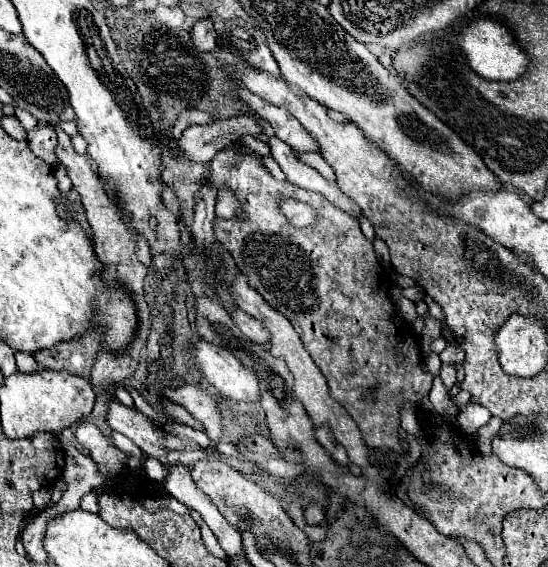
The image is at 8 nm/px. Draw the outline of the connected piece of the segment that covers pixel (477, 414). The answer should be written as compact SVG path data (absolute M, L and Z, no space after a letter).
M467 403L463 411L457 415L457 423L463 433L477 433L477 429L485 427L491 419L491 413L485 407L479 407L475 403Z

